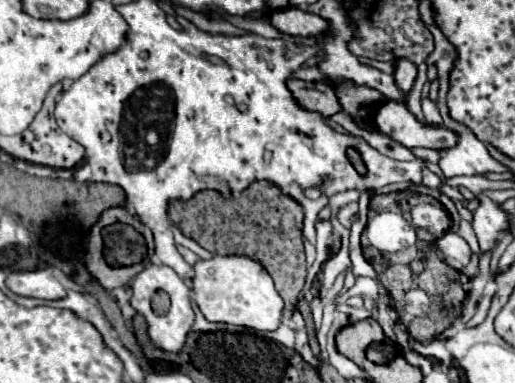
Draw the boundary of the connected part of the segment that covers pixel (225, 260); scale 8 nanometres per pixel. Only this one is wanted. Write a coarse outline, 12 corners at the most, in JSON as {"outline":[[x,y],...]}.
{"outline":[[246,255],[200,259],[194,301],[208,321],[280,327],[284,301]]}

